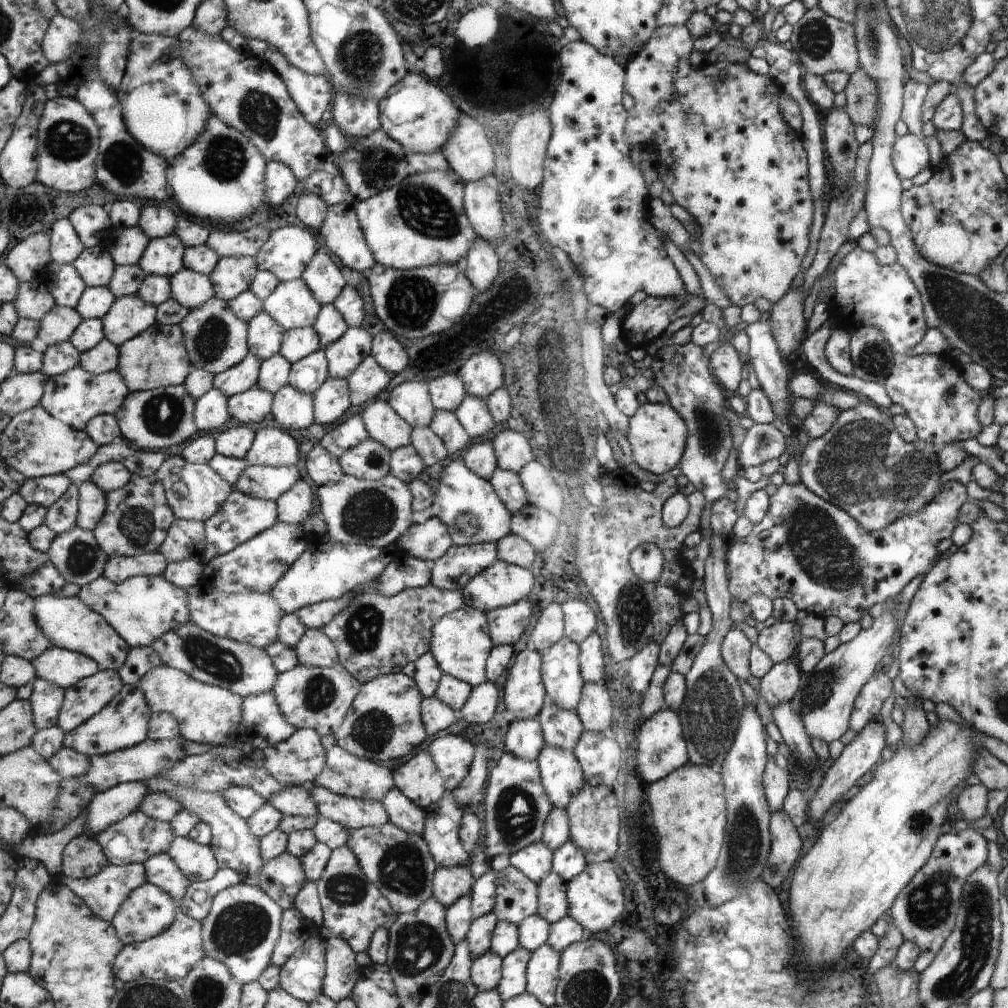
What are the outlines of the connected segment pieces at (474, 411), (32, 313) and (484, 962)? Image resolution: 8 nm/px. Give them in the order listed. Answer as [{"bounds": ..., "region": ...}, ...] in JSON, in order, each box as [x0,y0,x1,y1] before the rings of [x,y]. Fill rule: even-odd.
[{"bounds":[455,394,495,438],"region":[[[466,394],[455,413],[470,438],[483,436],[495,428],[495,422],[486,406],[485,398]]]},{"bounds":[15,280,58,322],"region":[[[40,280],[23,283],[15,301],[21,318],[29,318],[38,322],[42,322],[46,315],[58,305],[53,292],[48,290],[48,286],[42,284]]]},{"bounds":[470,950,504,992],"region":[[[489,950],[472,963],[470,974],[477,992],[493,991],[501,982],[504,960],[498,953]]]}]

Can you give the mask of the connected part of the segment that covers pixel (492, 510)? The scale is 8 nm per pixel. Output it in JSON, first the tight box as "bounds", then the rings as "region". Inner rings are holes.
{"bounds":[432,457,512,546],"region":[[[462,457],[443,465],[438,490],[433,494],[432,512],[448,527],[452,542],[456,546],[470,546],[481,542],[498,543],[512,532],[512,513],[506,508],[504,501],[498,496],[492,481],[484,480],[478,473],[465,464]],[[468,514],[476,518],[478,530],[476,534],[464,534],[456,526],[456,518]]]}

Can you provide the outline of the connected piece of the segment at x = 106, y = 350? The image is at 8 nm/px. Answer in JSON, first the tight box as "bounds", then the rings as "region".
{"bounds":[81,339,121,376],"region":[[[108,339],[81,355],[81,365],[94,376],[114,372],[121,363],[121,348]]]}

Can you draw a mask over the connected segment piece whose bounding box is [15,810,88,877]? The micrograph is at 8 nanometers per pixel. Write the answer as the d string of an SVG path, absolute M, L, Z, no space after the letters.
M88 811L78 816L72 824L55 834L33 834L15 848L19 857L32 858L44 862L48 872L53 876L61 876L63 871L63 853L67 845L85 832L88 821Z

